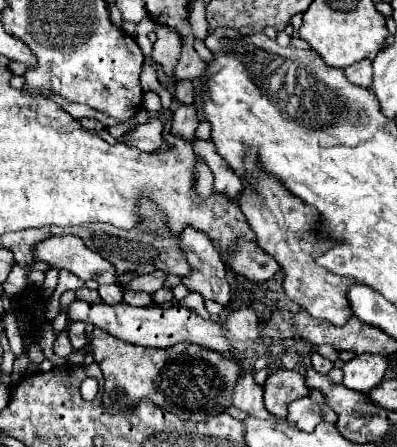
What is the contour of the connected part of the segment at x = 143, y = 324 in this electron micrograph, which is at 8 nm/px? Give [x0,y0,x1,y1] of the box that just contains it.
[69,301,235,355]

